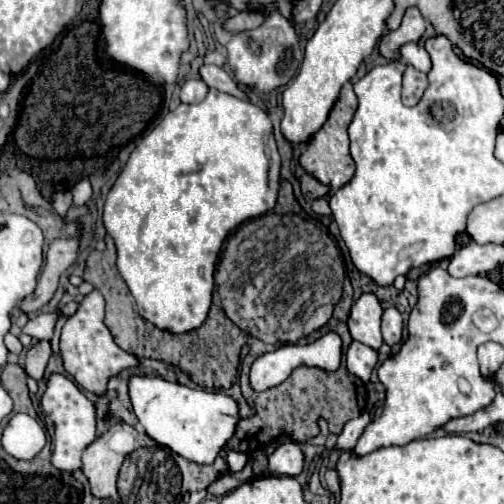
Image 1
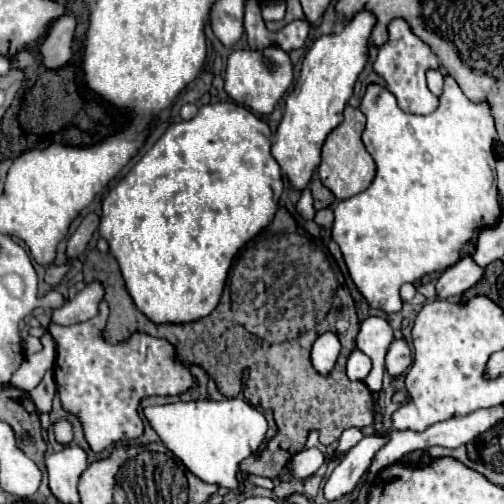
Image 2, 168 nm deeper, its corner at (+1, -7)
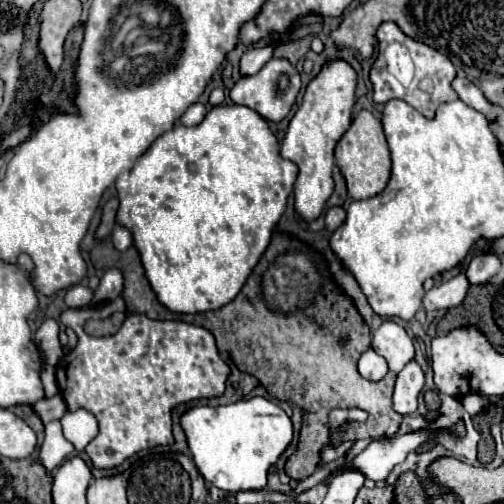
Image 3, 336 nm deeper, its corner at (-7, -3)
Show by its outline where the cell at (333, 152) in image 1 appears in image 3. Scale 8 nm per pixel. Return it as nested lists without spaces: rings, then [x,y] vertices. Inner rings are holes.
[[[360,111],[350,129],[342,135],[342,139],[336,145],[336,163],[346,179],[348,185],[348,193],[352,199],[368,199],[378,195],[388,179],[390,179],[390,151],[388,151],[388,143],[382,131],[382,121],[370,113],[370,111]]]

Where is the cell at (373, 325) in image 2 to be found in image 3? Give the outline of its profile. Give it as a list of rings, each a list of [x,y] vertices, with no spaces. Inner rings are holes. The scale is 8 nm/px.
[[[384,321],[372,337],[372,349],[382,355],[388,361],[390,371],[400,373],[404,369],[406,363],[410,363],[414,359],[414,343],[408,337],[408,333],[404,331],[404,327],[400,327],[394,321]]]

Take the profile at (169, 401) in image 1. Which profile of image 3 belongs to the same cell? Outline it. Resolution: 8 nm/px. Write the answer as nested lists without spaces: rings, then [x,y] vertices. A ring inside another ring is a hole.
[[[252,397],[232,405],[208,407],[200,405],[186,411],[180,419],[194,463],[206,483],[226,491],[258,491],[266,487],[266,477],[272,465],[292,443],[292,419],[276,403],[264,397]]]

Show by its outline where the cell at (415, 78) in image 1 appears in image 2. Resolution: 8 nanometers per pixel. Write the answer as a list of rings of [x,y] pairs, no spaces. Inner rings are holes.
[[[394,19],[388,25],[388,33],[390,39],[380,47],[376,61],[374,61],[374,71],[378,75],[382,75],[382,79],[386,81],[386,87],[396,95],[398,107],[406,113],[416,113],[416,115],[428,115],[436,109],[438,97],[430,93],[430,89],[426,87],[426,69],[434,69],[438,67],[438,59],[432,53],[432,49],[414,35],[414,31],[410,29],[410,25],[404,19]]]

